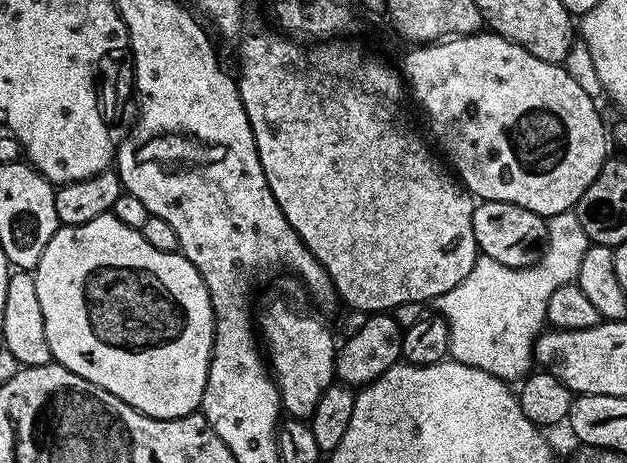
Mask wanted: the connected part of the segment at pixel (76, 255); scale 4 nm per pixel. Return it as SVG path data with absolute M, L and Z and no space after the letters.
M111 213L92 217L92 221L84 225L59 226L52 241L48 241L32 274L36 281L36 297L40 297L40 309L44 313L44 333L53 362L84 377L84 381L92 381L92 385L102 387L108 393L120 397L120 401L132 405L132 409L153 419L179 419L185 415L193 415L201 408L204 385L210 372L210 350L214 344L214 310L210 308L210 294L206 291L200 273L182 254L178 251L160 253L160 249L144 241L141 231L124 225L124 221L120 221Z

